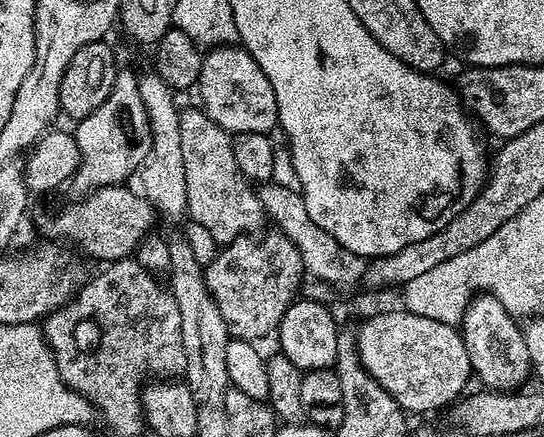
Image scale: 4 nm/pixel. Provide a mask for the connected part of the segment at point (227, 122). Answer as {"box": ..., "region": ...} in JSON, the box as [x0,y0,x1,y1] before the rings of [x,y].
{"box":[196,45,278,135],"region":[[[231,45],[207,50],[202,61],[202,72],[196,84],[196,91],[202,94],[200,103],[206,116],[234,135],[267,134],[278,127],[276,93],[272,93],[272,85],[268,77],[264,77],[264,69],[260,69],[260,65],[256,65],[256,61],[241,46]]]}

